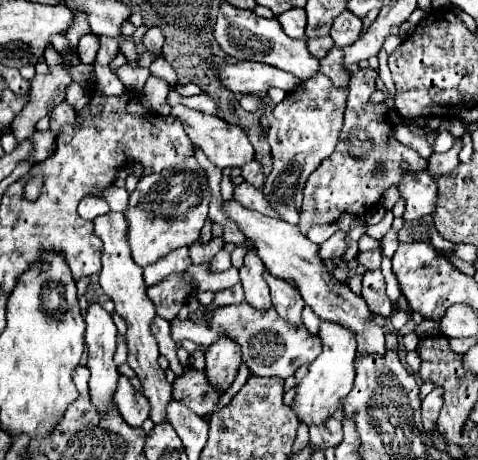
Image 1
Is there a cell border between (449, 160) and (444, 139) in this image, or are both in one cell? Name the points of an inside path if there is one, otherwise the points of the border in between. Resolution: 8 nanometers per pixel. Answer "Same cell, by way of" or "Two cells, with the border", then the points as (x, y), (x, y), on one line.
Two cells, with the border (435, 151), (439, 153), (448, 152), (448, 150), (452, 148), (454, 142), (457, 139)

